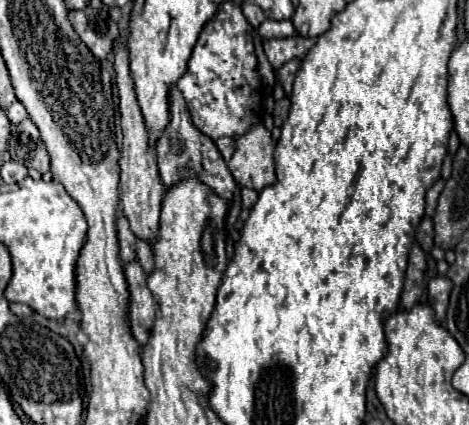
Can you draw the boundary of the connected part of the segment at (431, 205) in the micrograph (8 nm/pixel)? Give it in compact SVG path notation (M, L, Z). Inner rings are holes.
M440 178L440 180L428 190L428 194L426 194L426 214L428 214L428 216L434 214L434 208L436 208L436 202L438 202L438 196L440 196L442 188L444 188L444 178Z

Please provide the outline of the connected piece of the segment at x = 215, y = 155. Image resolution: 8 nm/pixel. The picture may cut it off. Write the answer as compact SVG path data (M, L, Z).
M172 86L168 100L170 100L170 122L162 130L162 134L160 134L160 138L156 140L156 146L154 146L162 182L166 184L166 188L170 188L172 184L176 184L182 178L198 176L218 196L222 196L222 198L226 198L230 202L234 190L238 188L238 184L232 178L226 162L222 160L222 154L218 152L214 140L210 140L208 136L198 132L198 128L194 128L194 124L190 120L190 112L186 108L186 100L182 100L182 92L178 92L176 86Z

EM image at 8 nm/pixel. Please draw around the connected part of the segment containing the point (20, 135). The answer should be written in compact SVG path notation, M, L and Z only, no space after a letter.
M26 118L24 122L12 126L12 136L8 144L8 152L16 162L26 164L26 168L36 168L40 172L50 170L50 156L40 138L40 130L36 124Z

